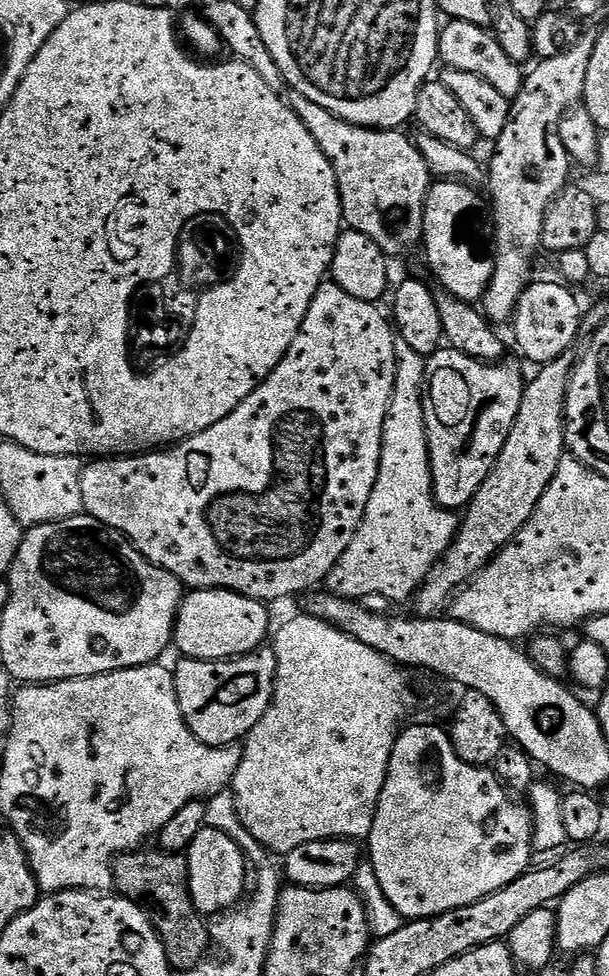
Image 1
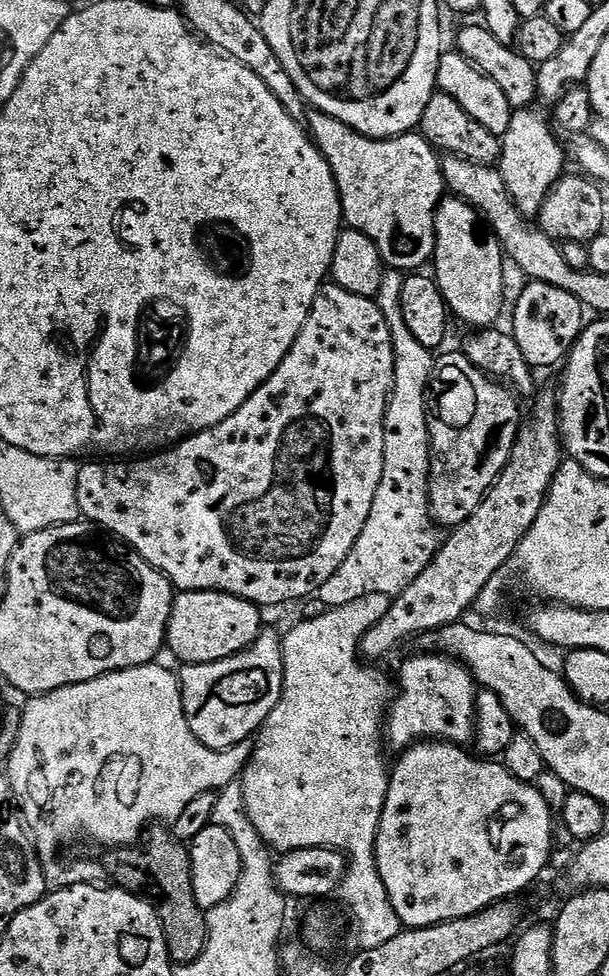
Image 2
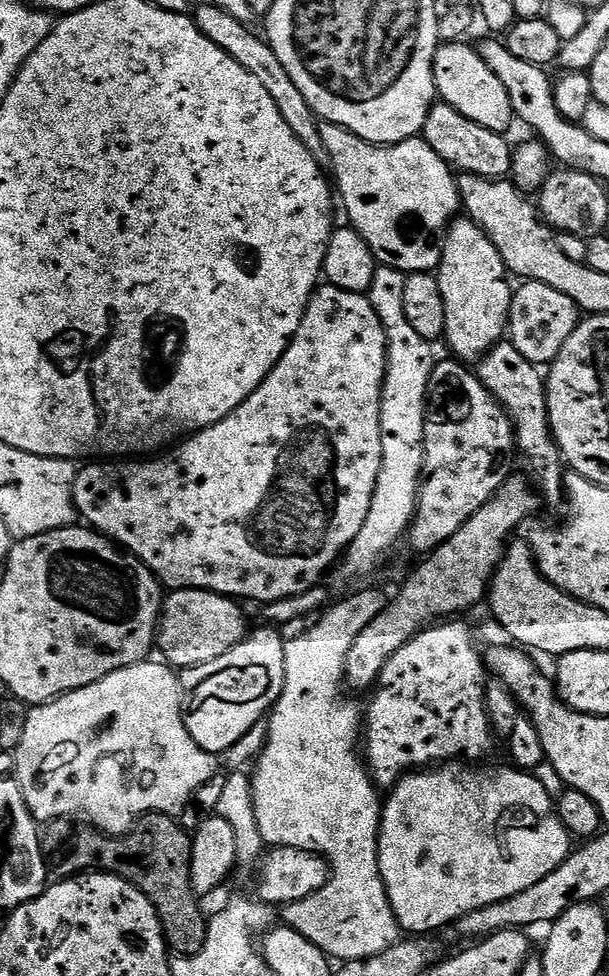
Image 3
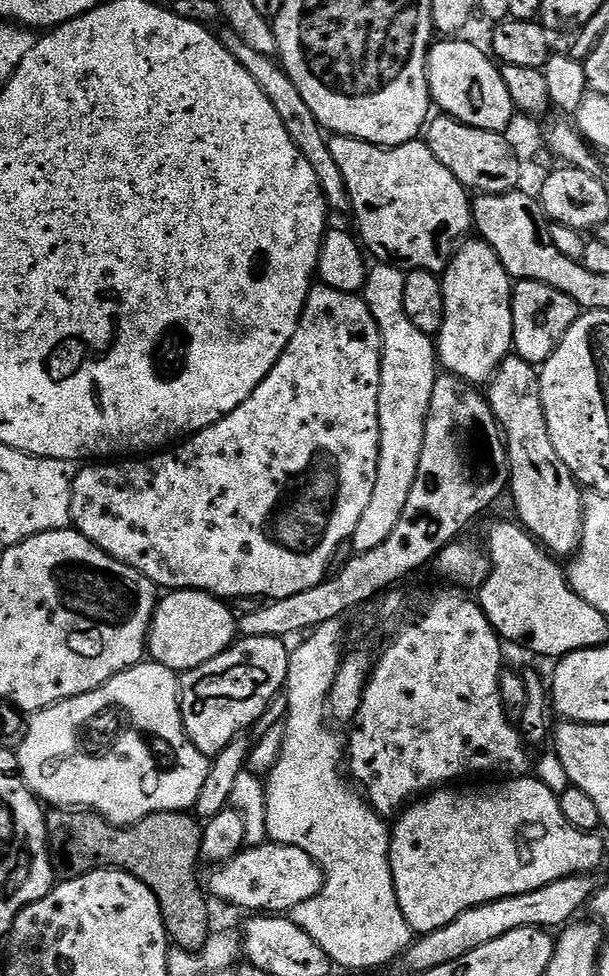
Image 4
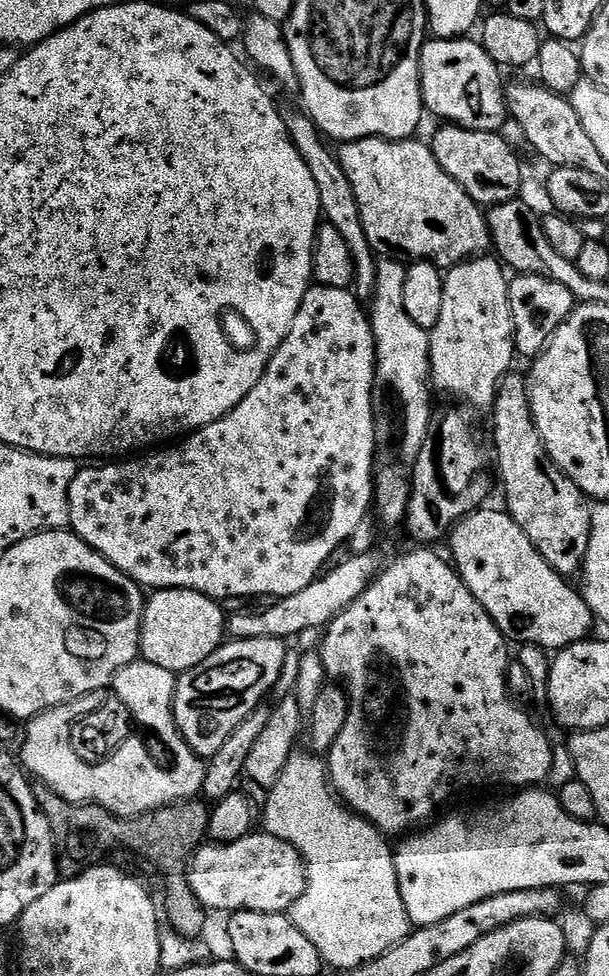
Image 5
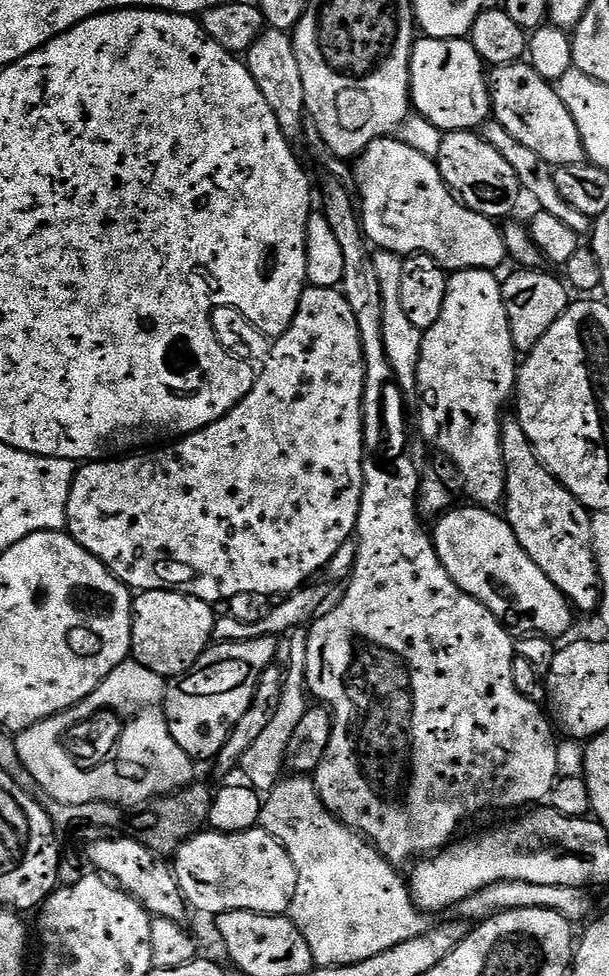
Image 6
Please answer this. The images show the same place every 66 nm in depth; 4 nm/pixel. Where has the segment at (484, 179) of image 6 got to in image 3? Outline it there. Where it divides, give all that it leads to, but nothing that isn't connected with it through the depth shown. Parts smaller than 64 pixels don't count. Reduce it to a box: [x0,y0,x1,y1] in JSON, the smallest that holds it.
[422,102,514,180]

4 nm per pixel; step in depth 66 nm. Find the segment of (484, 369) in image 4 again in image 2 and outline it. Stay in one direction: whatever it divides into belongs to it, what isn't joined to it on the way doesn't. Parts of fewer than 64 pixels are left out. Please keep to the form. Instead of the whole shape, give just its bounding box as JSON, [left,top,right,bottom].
[434,198,506,330]

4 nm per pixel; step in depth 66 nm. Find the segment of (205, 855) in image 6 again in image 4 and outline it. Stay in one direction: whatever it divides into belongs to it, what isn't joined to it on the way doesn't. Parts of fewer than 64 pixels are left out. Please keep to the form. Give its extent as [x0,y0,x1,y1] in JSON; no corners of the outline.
[206,842,326,914]

